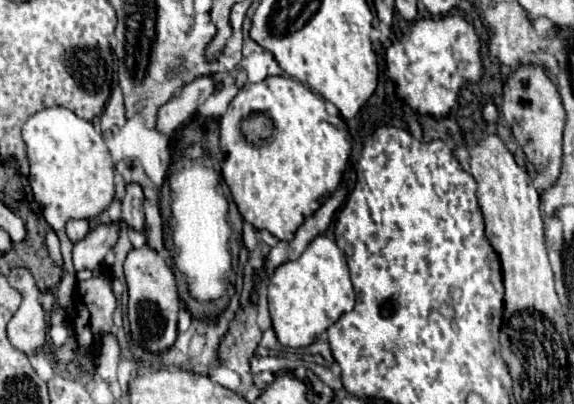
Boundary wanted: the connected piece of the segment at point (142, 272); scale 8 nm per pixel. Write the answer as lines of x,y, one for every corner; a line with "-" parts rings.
143,244
141,248
133,248
127,254
125,276
129,286
129,322
133,340
149,348
151,352
167,350
177,336
177,310
179,310
179,296
175,288
173,270
157,254
155,248

